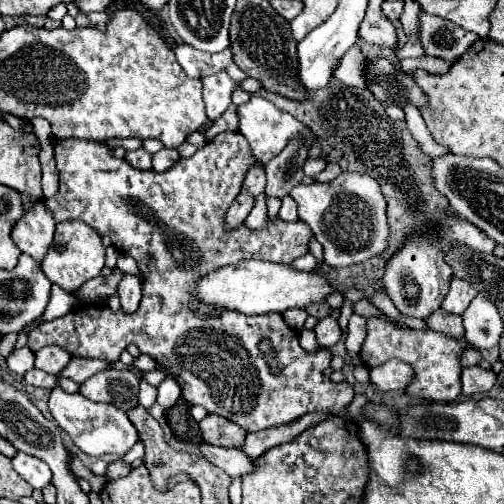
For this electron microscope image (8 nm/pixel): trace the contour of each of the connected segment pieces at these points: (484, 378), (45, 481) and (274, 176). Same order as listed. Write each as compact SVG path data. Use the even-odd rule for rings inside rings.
M466 367L462 371L462 393L468 397L474 393L488 393L494 383L494 371L486 371L482 367Z
M18 453L12 459L12 465L14 465L16 473L22 479L26 479L34 489L44 489L46 485L50 485L52 471L48 469L48 465L44 465L44 461L36 459L32 455L26 455L26 453Z
M294 137L280 155L276 155L272 161L268 161L266 169L266 195L282 199L288 195L296 185L304 179L304 163L308 159L308 149L304 149L300 137Z

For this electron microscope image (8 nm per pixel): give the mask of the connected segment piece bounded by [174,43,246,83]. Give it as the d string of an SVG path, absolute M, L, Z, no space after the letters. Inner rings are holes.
M182 43L176 45L174 53L188 77L207 77L226 69L236 83L242 83L246 79L246 73L234 65L230 49L224 49L220 53L207 53Z

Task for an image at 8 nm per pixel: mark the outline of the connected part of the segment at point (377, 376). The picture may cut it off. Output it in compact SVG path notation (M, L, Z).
M398 359L386 361L384 365L370 369L370 383L382 391L406 389L410 379L412 379L412 369L404 361L398 361Z

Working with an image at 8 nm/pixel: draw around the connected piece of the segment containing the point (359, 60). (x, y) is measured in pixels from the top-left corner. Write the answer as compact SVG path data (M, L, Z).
M354 45L344 57L342 63L336 67L334 77L344 81L350 87L366 87L364 85L364 69L366 69L366 55Z

